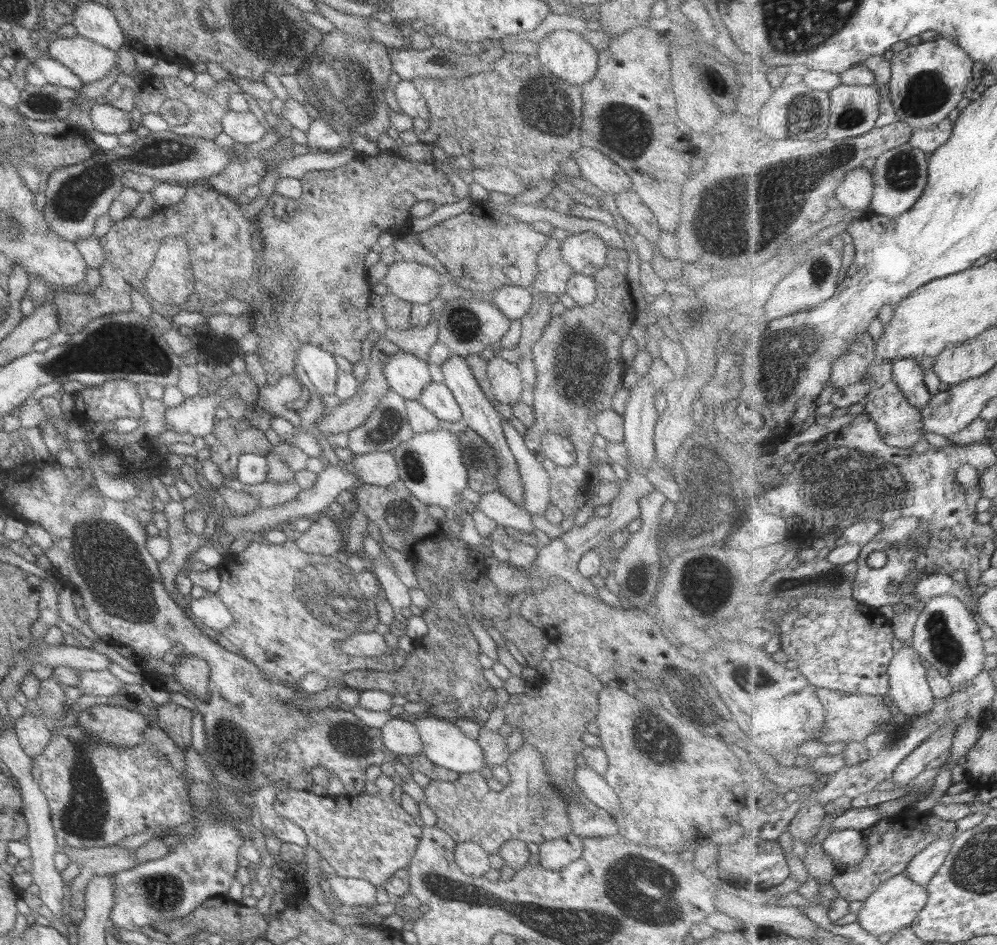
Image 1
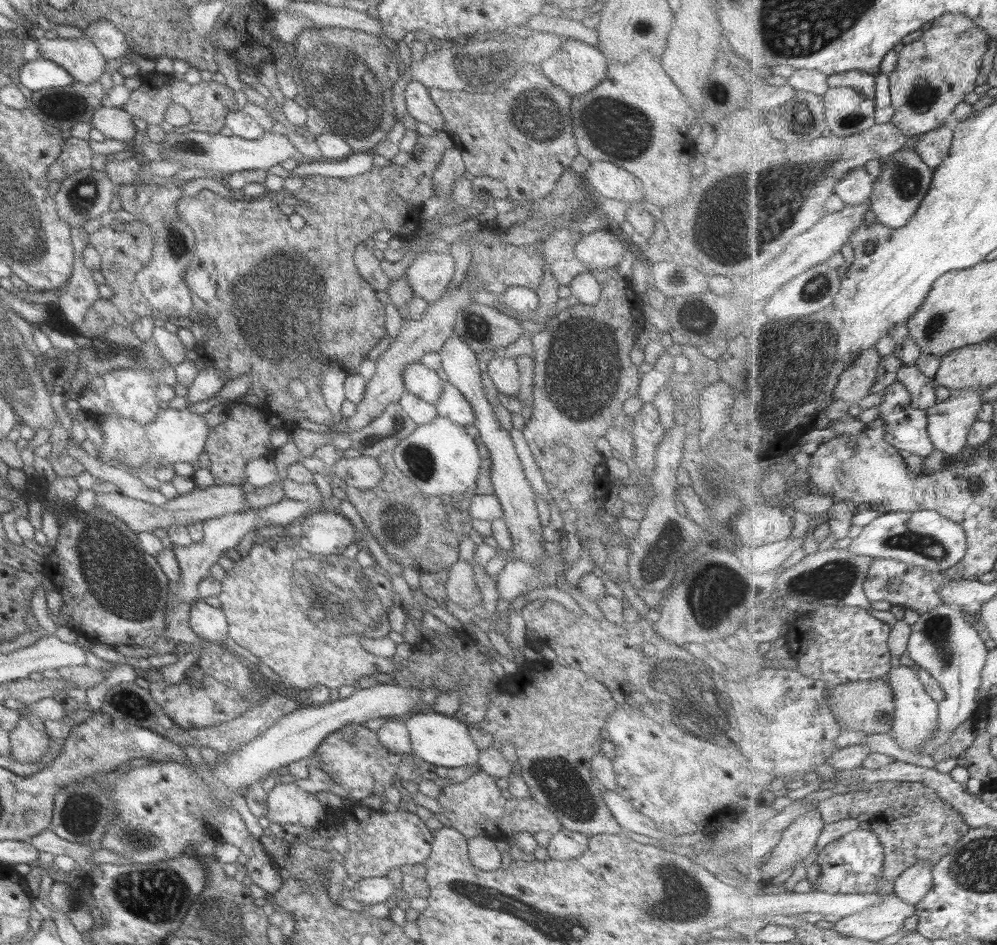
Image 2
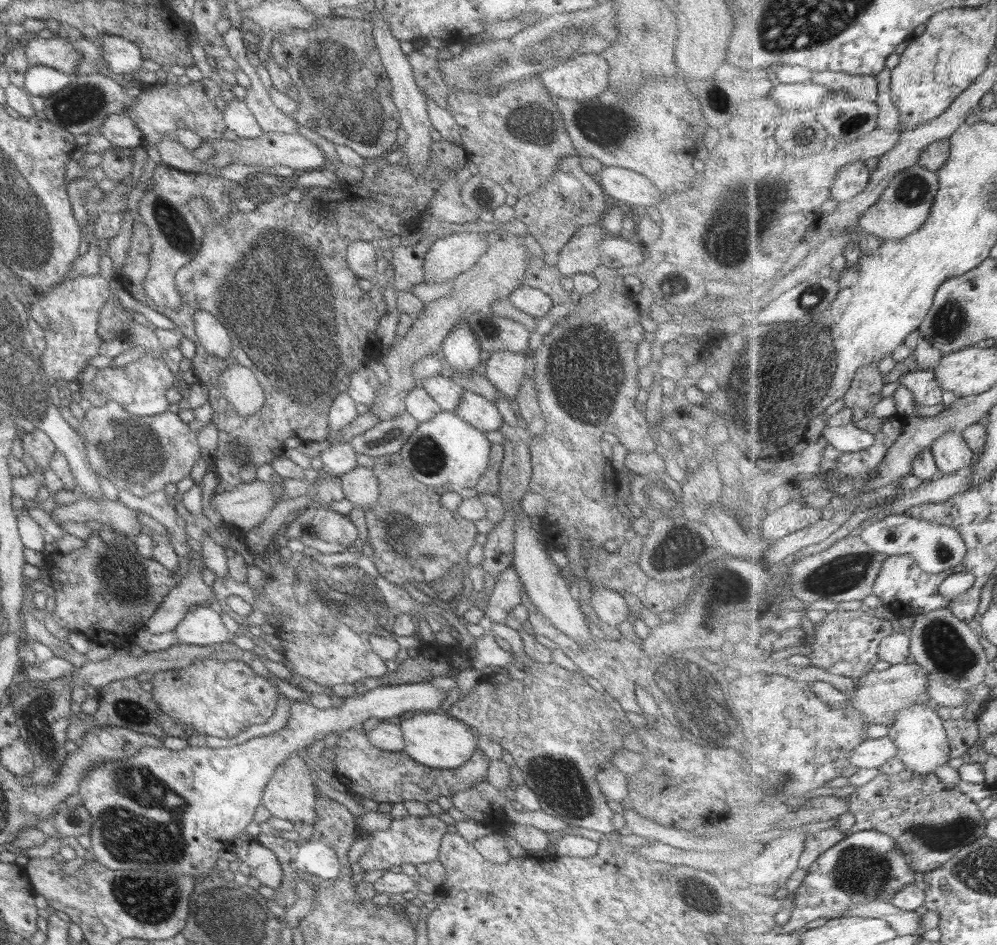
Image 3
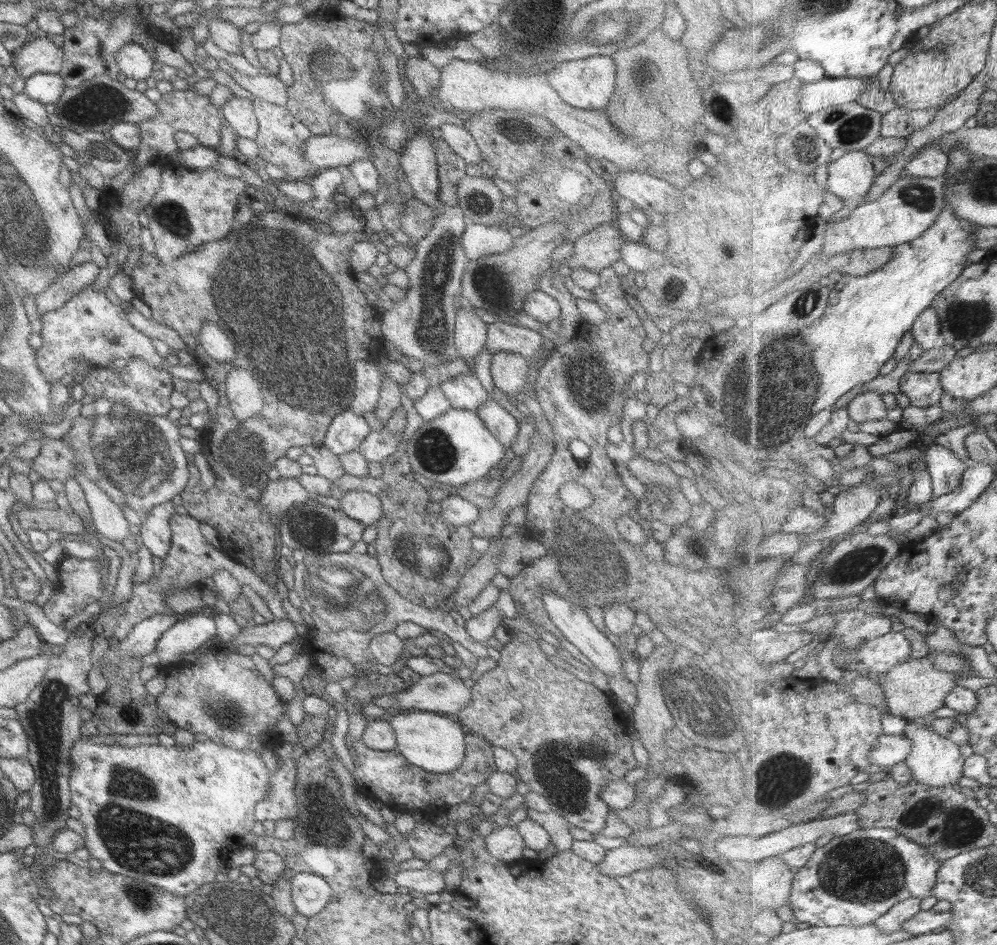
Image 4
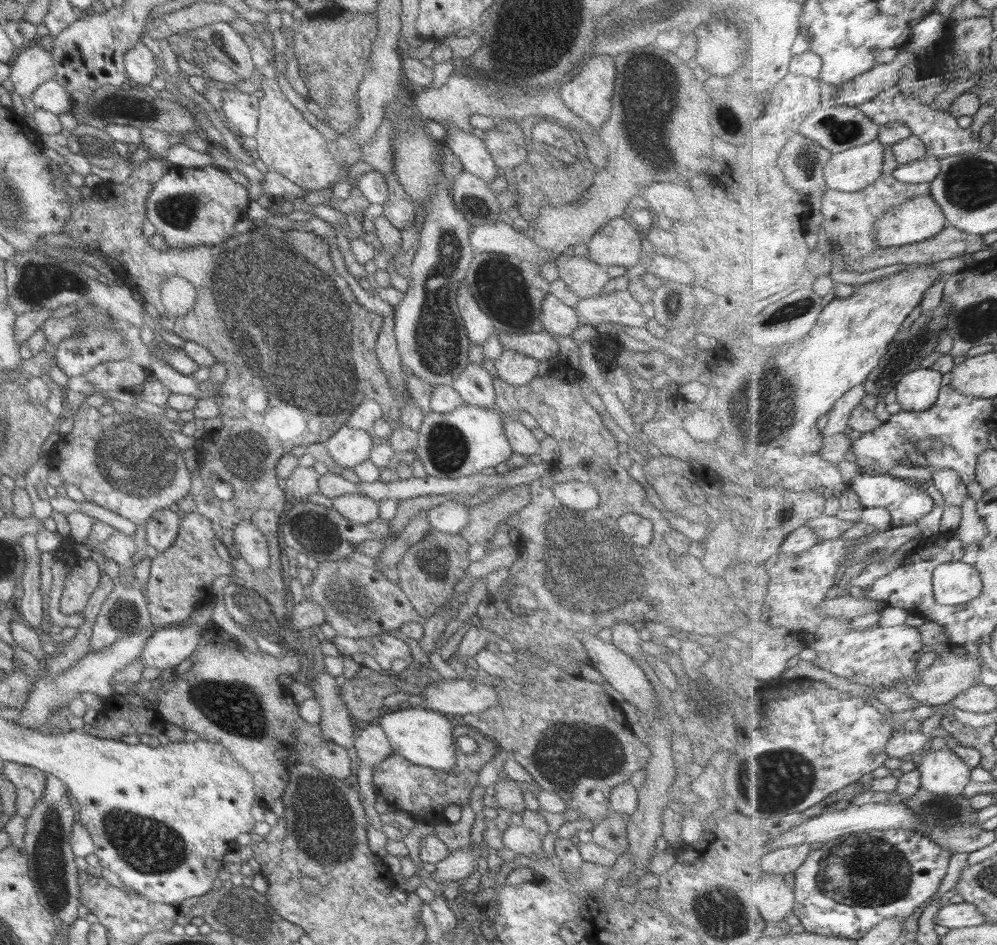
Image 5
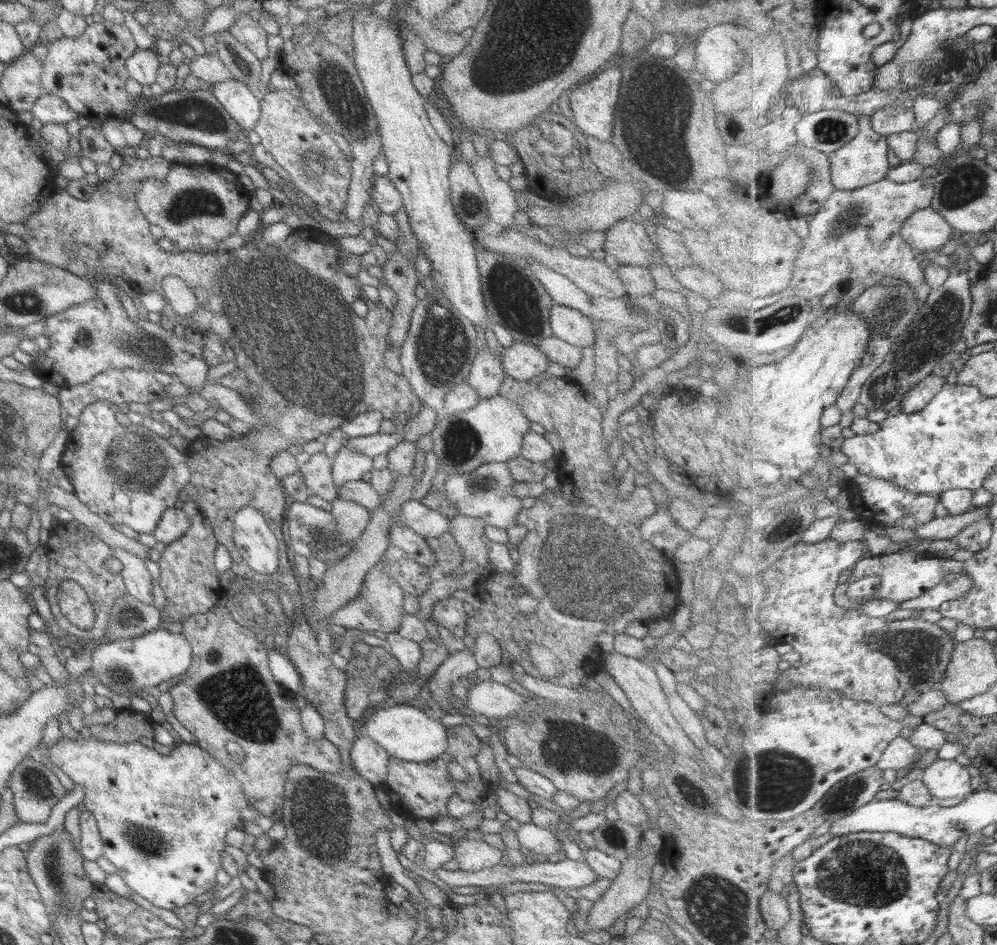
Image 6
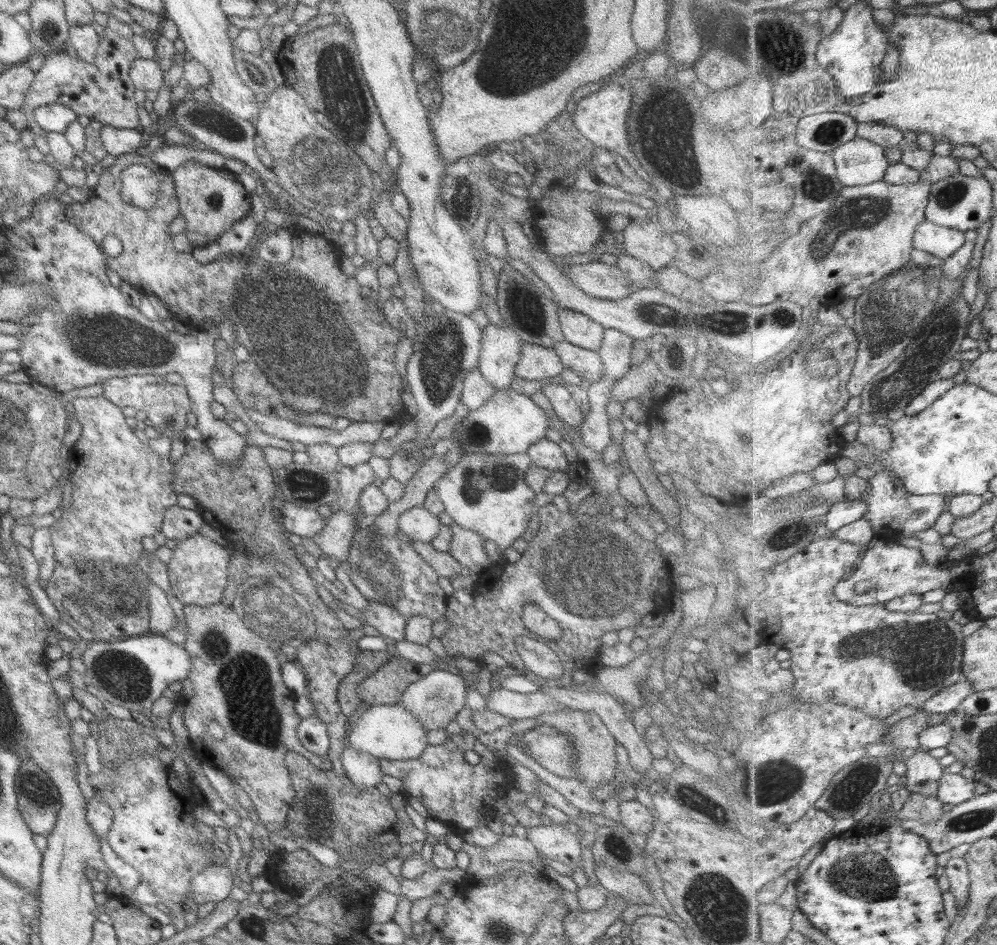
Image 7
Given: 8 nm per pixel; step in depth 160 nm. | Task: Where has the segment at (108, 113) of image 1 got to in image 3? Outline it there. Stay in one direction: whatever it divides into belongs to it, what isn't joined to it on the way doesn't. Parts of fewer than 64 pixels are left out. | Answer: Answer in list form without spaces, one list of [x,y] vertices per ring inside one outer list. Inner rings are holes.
[[[125,114],[109,115],[96,132],[108,140],[111,147],[116,147],[120,151],[127,152],[135,146],[143,145],[139,129]]]

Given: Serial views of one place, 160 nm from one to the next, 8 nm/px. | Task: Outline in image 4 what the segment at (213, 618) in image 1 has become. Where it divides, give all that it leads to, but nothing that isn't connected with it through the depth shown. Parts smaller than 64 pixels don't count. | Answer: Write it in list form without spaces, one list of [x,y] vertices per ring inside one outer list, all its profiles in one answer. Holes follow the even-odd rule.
[[[200,611],[180,617],[159,635],[154,648],[158,664],[179,661],[183,655],[193,652],[201,644],[212,644],[214,634],[212,612]]]

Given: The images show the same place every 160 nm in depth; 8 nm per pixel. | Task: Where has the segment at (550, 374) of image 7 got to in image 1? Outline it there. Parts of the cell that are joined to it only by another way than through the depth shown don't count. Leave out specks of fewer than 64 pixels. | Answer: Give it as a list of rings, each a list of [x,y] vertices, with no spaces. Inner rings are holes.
[[[496,354],[486,362],[486,376],[498,403],[510,406],[519,401],[523,381],[515,363],[509,363]]]

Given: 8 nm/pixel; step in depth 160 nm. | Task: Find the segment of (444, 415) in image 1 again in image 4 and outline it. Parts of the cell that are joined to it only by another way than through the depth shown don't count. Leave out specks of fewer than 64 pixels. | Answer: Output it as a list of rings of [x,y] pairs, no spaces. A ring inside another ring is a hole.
[[[491,398],[478,406],[476,415],[483,421],[484,427],[504,448],[516,440],[519,423]]]

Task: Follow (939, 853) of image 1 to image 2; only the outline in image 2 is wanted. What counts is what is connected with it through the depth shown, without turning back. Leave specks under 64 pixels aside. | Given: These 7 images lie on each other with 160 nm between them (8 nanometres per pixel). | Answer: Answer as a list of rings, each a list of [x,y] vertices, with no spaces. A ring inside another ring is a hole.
[[[923,861],[903,872],[894,882],[894,892],[901,900],[914,904],[915,907],[927,896],[933,888],[933,863]]]

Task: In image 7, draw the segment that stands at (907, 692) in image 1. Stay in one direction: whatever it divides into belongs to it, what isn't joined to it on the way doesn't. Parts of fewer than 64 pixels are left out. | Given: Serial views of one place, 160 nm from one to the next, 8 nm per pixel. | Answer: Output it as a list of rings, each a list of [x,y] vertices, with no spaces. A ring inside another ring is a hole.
[[[945,773],[939,781],[936,797],[946,805],[957,807],[976,796],[975,788],[977,784],[973,779],[967,780],[961,774]]]

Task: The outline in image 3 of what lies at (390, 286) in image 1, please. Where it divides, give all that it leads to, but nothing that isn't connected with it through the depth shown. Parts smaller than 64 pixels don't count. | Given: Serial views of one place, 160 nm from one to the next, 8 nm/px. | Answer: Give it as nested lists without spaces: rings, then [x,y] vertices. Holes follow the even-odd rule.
[[[455,231],[435,239],[424,254],[422,282],[439,284],[467,270],[485,252],[486,234]]]

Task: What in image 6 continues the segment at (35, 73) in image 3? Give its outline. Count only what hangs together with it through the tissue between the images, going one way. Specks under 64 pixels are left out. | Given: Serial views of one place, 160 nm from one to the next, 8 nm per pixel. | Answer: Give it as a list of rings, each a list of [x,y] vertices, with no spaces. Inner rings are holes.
[[[41,93],[35,100],[33,107],[29,110],[32,118],[43,124],[64,125],[70,120],[75,120],[77,114],[67,107],[65,102],[52,94]]]

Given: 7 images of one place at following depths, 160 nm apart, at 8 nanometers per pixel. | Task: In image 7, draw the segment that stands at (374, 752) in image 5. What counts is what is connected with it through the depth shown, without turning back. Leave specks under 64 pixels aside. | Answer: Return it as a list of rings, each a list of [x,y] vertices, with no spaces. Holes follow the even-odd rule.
[[[346,746],[340,754],[340,765],[345,777],[355,789],[372,789],[381,782],[383,774],[378,765],[379,759],[366,752],[357,752]]]

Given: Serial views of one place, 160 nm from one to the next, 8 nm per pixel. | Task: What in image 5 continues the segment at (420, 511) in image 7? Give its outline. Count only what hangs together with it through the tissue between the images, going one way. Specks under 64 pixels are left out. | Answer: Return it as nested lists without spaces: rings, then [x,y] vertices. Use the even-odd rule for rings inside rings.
[[[452,500],[426,510],[426,523],[429,530],[449,535],[458,534],[467,519],[468,509],[466,506]]]

